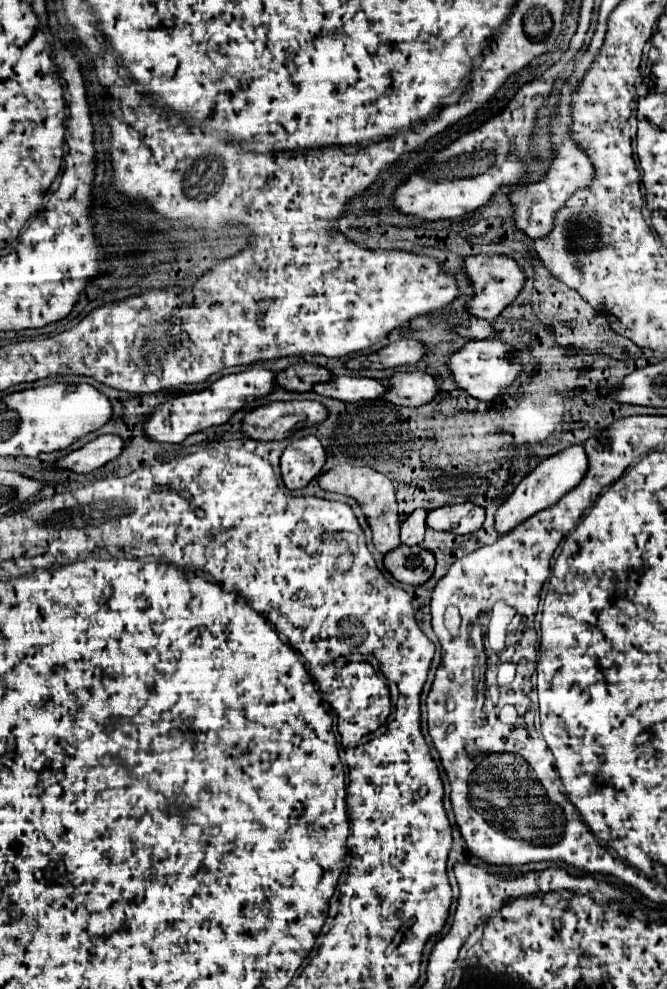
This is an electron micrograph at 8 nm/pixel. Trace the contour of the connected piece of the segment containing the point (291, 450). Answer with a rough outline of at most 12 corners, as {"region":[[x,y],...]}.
{"region":[[315,436],[291,442],[281,454],[289,490],[319,476],[325,450]]}

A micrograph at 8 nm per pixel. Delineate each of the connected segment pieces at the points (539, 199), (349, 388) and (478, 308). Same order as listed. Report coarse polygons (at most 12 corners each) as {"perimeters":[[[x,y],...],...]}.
{"perimeters":[[[551,120],[553,162],[509,192],[513,224],[529,238],[551,232],[555,212],[593,180],[585,152]],[[339,376],[313,392],[343,402],[373,400],[387,388],[363,376]],[[467,256],[465,302],[489,322],[521,292],[525,274],[505,256]]]}

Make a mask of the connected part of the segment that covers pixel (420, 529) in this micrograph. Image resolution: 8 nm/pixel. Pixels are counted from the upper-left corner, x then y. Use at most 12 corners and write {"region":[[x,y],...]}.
{"region":[[425,510],[401,524],[401,542],[417,546],[425,536]]}

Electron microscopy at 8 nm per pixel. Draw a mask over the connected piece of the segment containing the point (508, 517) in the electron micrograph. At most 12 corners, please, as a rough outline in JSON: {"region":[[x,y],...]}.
{"region":[[581,444],[545,458],[495,514],[499,536],[553,506],[587,472]]}

